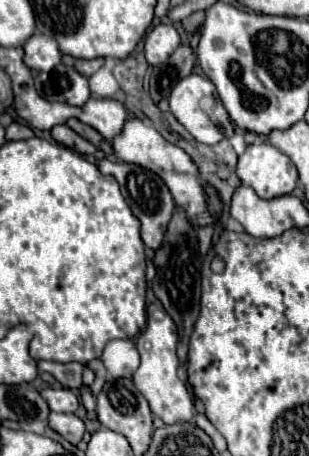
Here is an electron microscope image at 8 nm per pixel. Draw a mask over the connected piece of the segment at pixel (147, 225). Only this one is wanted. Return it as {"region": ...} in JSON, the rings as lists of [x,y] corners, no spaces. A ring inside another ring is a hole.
{"region":[[[103,159],[99,163],[99,171],[101,173],[111,173],[117,183],[121,185],[121,195],[123,199],[127,201],[127,205],[131,207],[133,215],[141,221],[141,239],[143,243],[157,251],[161,245],[163,245],[163,237],[167,233],[167,225],[173,217],[173,211],[175,211],[175,203],[173,203],[173,197],[167,189],[167,185],[161,181],[159,175],[155,175],[153,171],[149,169],[143,169],[139,165],[127,165],[127,163],[113,163],[109,159]]]}

